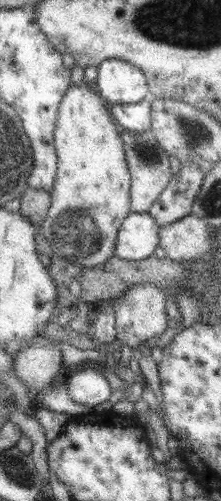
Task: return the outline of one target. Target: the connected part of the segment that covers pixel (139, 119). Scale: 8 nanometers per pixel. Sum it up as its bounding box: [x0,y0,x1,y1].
[108,97,150,132]

